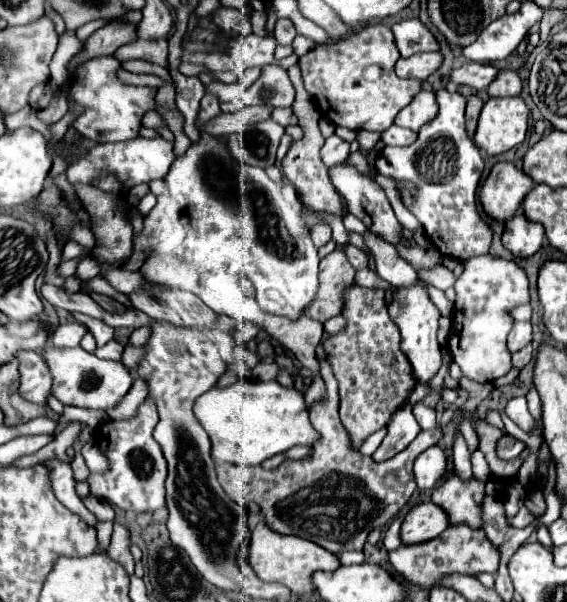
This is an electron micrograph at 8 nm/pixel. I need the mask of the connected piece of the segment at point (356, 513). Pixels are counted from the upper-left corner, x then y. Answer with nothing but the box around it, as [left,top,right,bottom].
[222,364,442,550]

